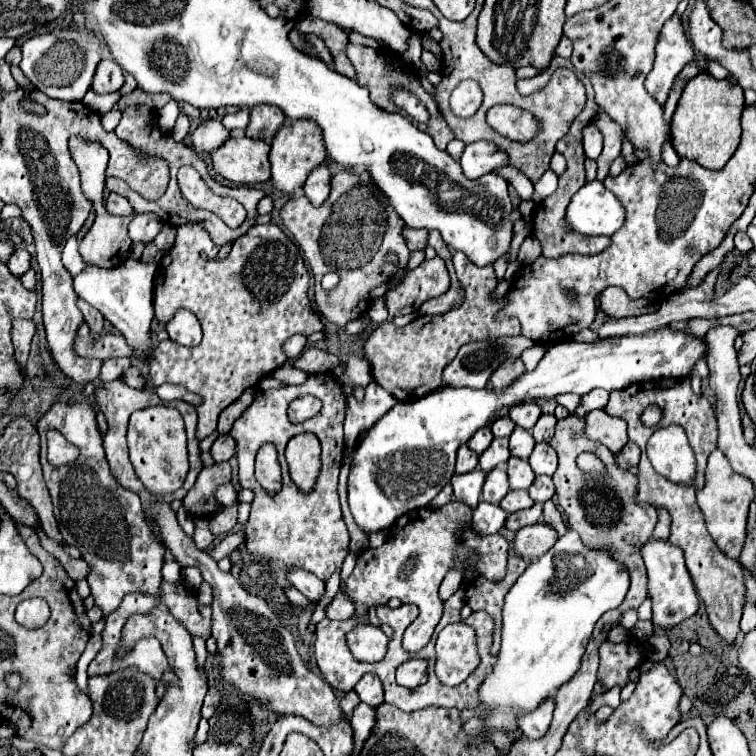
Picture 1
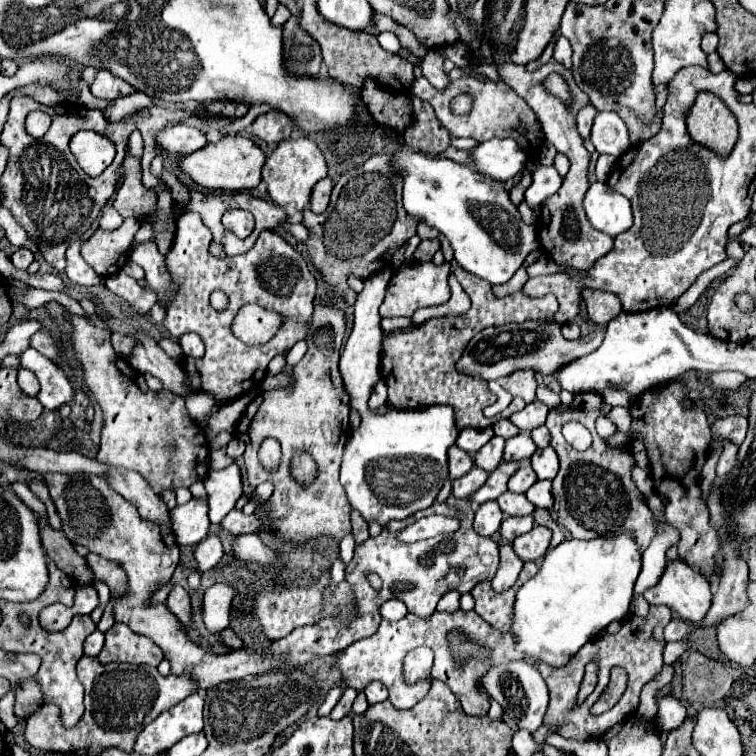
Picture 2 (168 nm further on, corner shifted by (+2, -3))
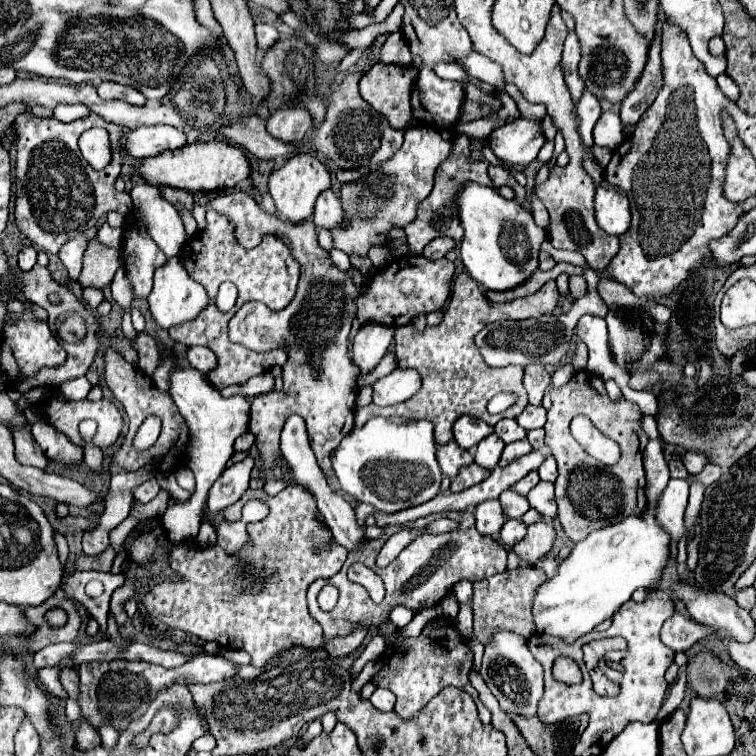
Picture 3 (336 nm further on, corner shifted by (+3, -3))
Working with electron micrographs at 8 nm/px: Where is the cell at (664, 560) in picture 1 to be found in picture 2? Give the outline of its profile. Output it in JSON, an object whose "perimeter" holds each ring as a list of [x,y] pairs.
{"perimeter":[[[680,559],[678,561],[670,561],[666,565],[666,571],[662,573],[662,577],[658,579],[658,583],[650,589],[646,589],[644,593],[644,599],[650,603],[650,605],[666,605],[670,607],[670,611],[682,619],[682,621],[690,621],[690,623],[700,623],[712,603],[712,593],[710,593],[710,585],[708,581],[692,571],[686,563],[682,563]]]}

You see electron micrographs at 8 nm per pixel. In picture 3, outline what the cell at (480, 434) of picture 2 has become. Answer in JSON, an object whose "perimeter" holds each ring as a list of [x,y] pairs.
{"perimeter":[[[459,417],[453,425],[453,437],[463,449],[473,449],[481,439],[493,433],[493,427],[481,419],[473,417]]]}

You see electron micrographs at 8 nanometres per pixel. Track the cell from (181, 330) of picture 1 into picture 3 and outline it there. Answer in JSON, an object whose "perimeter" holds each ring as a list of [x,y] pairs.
{"perimeter":[[[191,347],[187,357],[189,357],[189,363],[203,375],[207,375],[209,371],[213,371],[213,367],[217,367],[217,359],[215,359],[213,351],[209,351],[205,347]]]}

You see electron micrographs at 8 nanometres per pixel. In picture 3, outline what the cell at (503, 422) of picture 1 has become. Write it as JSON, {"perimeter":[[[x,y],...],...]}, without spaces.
{"perimeter":[[[501,419],[501,421],[495,425],[495,433],[497,433],[505,443],[513,443],[513,441],[525,439],[525,435],[527,435],[527,431],[525,431],[523,427],[519,427],[515,419]]]}

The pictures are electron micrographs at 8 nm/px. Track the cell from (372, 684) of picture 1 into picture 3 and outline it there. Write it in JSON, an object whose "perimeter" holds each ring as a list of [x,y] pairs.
{"perimeter":[[[379,687],[379,689],[371,695],[369,701],[371,701],[373,707],[379,709],[379,711],[393,711],[393,707],[395,707],[395,695],[393,695],[389,689],[383,689],[383,687]]]}

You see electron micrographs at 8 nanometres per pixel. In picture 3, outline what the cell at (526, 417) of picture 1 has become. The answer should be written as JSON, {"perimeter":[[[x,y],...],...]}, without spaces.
{"perimeter":[[[527,405],[525,411],[517,417],[517,423],[519,423],[523,429],[531,431],[531,429],[537,429],[537,427],[543,427],[543,425],[545,425],[545,415],[547,415],[547,411],[545,411],[541,405],[539,405],[539,407]]]}

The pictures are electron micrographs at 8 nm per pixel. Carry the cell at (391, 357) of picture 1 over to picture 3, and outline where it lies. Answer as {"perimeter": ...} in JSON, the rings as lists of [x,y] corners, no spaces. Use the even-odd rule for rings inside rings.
{"perimeter":[[[461,273],[455,279],[453,295],[449,301],[449,307],[445,311],[445,317],[439,325],[427,327],[425,331],[417,331],[413,325],[405,325],[395,329],[395,349],[397,349],[397,363],[399,367],[413,367],[421,373],[423,385],[417,395],[413,395],[409,401],[391,405],[391,407],[377,407],[375,403],[367,407],[359,407],[355,411],[355,427],[363,427],[365,421],[371,417],[403,417],[403,419],[427,419],[437,427],[437,445],[445,445],[453,439],[453,423],[461,415],[479,417],[487,421],[489,425],[495,425],[497,421],[505,417],[519,417],[521,411],[527,407],[527,393],[523,387],[523,369],[517,365],[509,365],[505,369],[493,369],[485,365],[481,359],[481,353],[477,351],[473,337],[491,321],[499,319],[531,319],[537,315],[549,315],[559,301],[559,291],[555,281],[545,283],[537,293],[515,299],[513,303],[491,303],[479,289],[479,283],[473,281],[469,275]],[[497,393],[517,393],[519,401],[511,409],[491,415],[487,411],[487,403]]]}

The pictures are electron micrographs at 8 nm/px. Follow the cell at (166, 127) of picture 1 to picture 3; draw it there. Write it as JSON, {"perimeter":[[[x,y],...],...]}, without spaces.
{"perimeter":[[[146,183],[134,186],[130,196],[137,217],[147,225],[147,231],[157,247],[169,259],[177,257],[187,243],[183,221],[177,209],[159,195],[159,187]]]}

